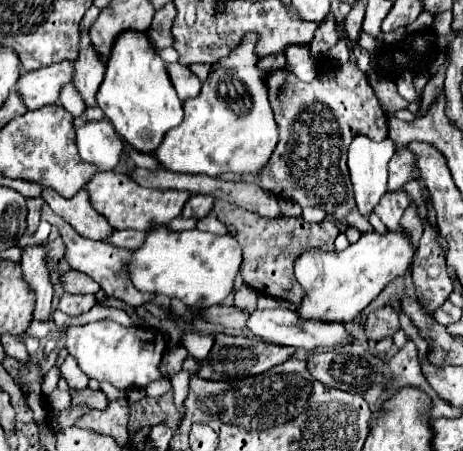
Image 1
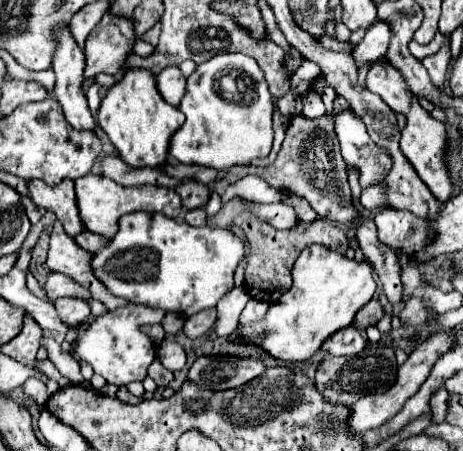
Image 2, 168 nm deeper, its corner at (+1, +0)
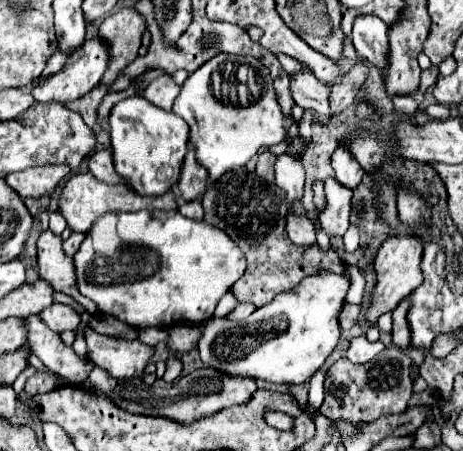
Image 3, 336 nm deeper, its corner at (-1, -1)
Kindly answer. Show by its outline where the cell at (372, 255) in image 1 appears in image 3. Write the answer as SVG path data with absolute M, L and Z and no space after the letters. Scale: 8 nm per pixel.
M321 271L303 279L295 289L275 295L271 303L257 309L251 317L243 321L229 321L229 319L215 319L211 317L207 323L199 325L201 337L197 343L199 357L203 365L223 371L227 375L239 375L249 379L261 379L279 385L301 385L313 377L313 373L325 363L331 351L337 347L341 329L337 315L345 303L345 295L349 291L349 279L345 275L335 275L331 271Z

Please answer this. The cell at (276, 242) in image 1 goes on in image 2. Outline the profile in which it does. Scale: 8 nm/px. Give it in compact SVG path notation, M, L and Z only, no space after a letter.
M239 198L229 200L227 204L221 206L221 210L207 220L209 226L217 226L217 228L227 228L231 224L239 226L245 230L247 240L251 242L251 252L249 252L249 262L245 266L245 288L251 296L255 298L263 298L269 304L277 302L279 296L291 286L291 268L293 262L297 260L297 256L301 254L301 250L309 244L323 244L329 246L331 250L339 250L341 254L345 254L347 250L347 236L341 228L333 226L329 220L317 218L313 222L299 222L299 226L295 226L293 230L275 230L273 226L269 226L267 222L261 222L259 218L251 216L245 208L241 208Z

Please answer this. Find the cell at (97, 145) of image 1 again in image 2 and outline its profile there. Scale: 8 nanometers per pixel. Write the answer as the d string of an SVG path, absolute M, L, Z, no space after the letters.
M61 26L55 30L55 36L57 36L57 50L55 50L55 56L53 56L53 72L57 76L57 82L55 82L55 98L59 100L63 112L67 114L67 122L75 128L75 130L89 130L93 132L95 126L97 126L97 120L95 116L91 114L89 106L87 106L87 98L85 98L85 92L83 92L83 72L85 72L85 56L83 52L79 50L79 46L75 44L73 36L69 34L69 28Z

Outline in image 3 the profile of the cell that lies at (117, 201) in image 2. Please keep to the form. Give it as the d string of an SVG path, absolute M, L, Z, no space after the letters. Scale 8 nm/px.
M77 173L71 175L63 189L61 189L61 197L59 197L59 213L65 217L67 225L71 227L71 231L79 231L79 233L87 233L91 229L91 225L105 213L119 213L119 211L141 211L141 209L163 209L163 211L171 211L175 209L175 199L173 193L165 193L161 197L141 197L137 193L133 193L129 187L125 185L105 185L99 183L91 173Z

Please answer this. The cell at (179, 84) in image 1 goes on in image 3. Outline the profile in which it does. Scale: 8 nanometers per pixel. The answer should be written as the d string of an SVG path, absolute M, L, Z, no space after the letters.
M163 75L147 85L147 89L143 91L143 97L147 101L151 101L151 105L155 105L155 107L171 111L173 101L179 95L179 91L181 91L181 87L169 75Z

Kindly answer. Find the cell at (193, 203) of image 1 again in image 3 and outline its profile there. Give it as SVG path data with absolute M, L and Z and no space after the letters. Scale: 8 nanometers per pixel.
M189 147L185 161L183 161L183 171L181 171L181 179L179 179L177 187L179 187L185 201L193 201L193 199L203 197L205 185L207 185L207 169L197 163L195 149Z

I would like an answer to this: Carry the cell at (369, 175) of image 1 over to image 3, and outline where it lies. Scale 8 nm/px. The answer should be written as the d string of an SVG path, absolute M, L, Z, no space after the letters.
M301 69L289 75L289 89L295 103L303 109L311 109L323 117L331 117L329 87L325 87L309 69Z

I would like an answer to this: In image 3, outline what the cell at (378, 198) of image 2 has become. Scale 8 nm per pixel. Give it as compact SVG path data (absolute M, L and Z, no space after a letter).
M351 223L349 229L343 236L343 250L346 252L353 252L358 249L360 243L359 227Z

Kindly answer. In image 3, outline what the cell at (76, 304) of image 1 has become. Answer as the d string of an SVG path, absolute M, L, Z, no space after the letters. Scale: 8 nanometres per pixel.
M51 303L49 307L45 307L41 313L39 313L41 321L57 331L57 333L63 333L67 329L77 329L79 321L81 321L81 315L77 311L73 311L69 305L61 305L61 303Z

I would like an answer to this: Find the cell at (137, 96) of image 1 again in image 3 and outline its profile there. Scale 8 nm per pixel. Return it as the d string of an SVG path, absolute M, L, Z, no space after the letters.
M135 95L113 107L109 126L115 171L137 195L163 195L179 181L189 141L189 127L181 117Z

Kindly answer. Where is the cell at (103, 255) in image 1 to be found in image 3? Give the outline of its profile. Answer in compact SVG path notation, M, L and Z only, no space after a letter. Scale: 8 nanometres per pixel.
M51 231L41 233L37 241L37 265L39 265L39 277L47 281L53 287L53 291L61 291L73 297L85 311L95 313L95 303L83 297L77 289L73 259L63 253L61 237L53 235Z

